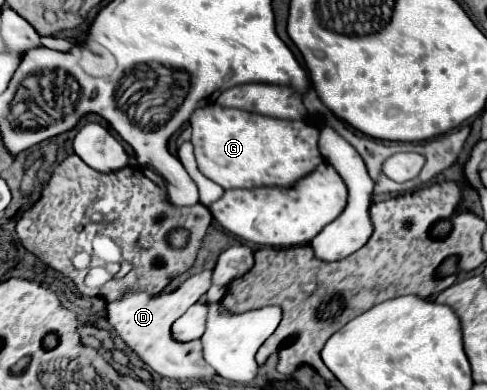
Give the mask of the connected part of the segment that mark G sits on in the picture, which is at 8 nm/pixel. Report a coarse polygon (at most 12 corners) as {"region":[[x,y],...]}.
{"region":[[205,104],[199,170],[223,188],[293,186],[319,126]]}

